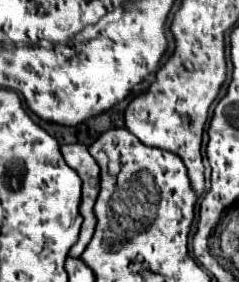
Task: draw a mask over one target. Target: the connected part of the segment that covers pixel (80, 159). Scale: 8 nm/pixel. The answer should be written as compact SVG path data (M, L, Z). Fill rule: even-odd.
M82 143L74 145L62 145L60 147L64 161L80 175L82 179L82 229L80 229L80 239L76 245L70 249L70 255L82 255L86 245L90 243L94 229L96 229L96 215L94 215L94 203L100 191L100 167L90 155L88 147Z

